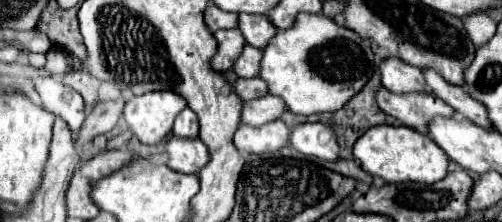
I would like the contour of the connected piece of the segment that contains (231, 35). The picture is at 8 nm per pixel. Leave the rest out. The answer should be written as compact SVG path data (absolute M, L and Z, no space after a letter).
M238 27L216 31L216 39L218 39L218 55L212 59L212 67L216 71L228 71L234 67L236 59L240 57L246 45L246 39L242 31L238 31Z

